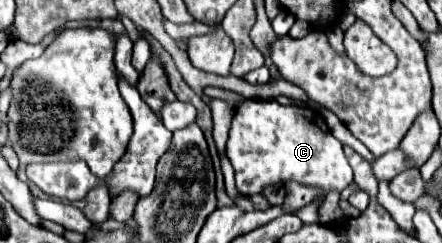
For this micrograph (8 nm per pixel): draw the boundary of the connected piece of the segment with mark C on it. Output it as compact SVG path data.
M275 99L245 100L235 108L227 156L235 168L241 194L261 194L267 186L283 186L289 180L317 188L319 196L295 212L305 224L317 222L317 208L331 190L341 192L353 182L343 144L329 132L323 116L307 108L281 106Z

